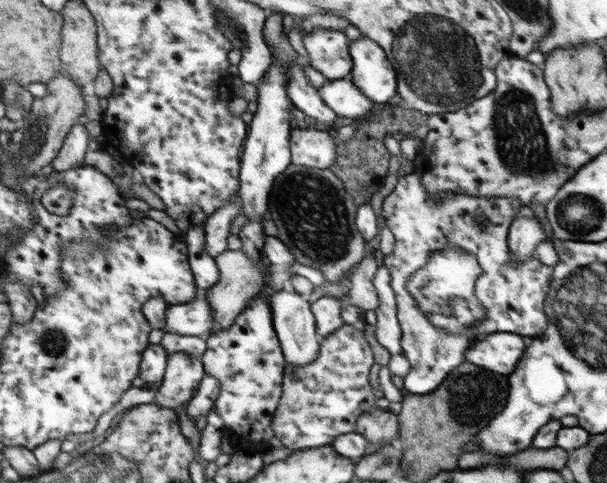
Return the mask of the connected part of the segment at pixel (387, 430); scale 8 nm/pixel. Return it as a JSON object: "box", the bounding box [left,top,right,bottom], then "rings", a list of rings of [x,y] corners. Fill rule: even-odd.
{"box":[355,409,399,449],"rings":[[[372,409],[360,415],[358,427],[355,432],[366,437],[366,440],[370,441],[370,443],[377,444],[378,449],[382,449],[382,447],[390,444],[392,437],[399,432],[399,426],[398,415],[394,414],[390,409]]]}

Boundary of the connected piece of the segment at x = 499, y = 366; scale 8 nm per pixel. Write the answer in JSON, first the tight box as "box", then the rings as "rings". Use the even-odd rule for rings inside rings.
{"box":[466,332,528,375],"rings":[[[512,332],[490,333],[488,338],[480,338],[474,341],[474,346],[466,349],[466,361],[509,375],[519,366],[528,341],[528,338]]]}

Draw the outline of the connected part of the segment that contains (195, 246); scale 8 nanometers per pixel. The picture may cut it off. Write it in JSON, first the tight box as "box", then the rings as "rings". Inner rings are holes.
{"box":[186,239,219,293],"rings":[[[202,239],[186,240],[190,249],[190,265],[195,273],[195,281],[200,293],[215,287],[219,283],[218,263],[204,250]]]}

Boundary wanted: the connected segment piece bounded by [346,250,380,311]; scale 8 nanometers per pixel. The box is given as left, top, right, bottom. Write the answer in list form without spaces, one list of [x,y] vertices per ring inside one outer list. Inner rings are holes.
[[[370,250],[368,256],[364,256],[363,262],[357,265],[356,271],[349,278],[350,291],[347,295],[350,296],[350,300],[346,304],[360,304],[365,311],[376,310],[380,299],[378,299],[373,278],[378,267]]]

